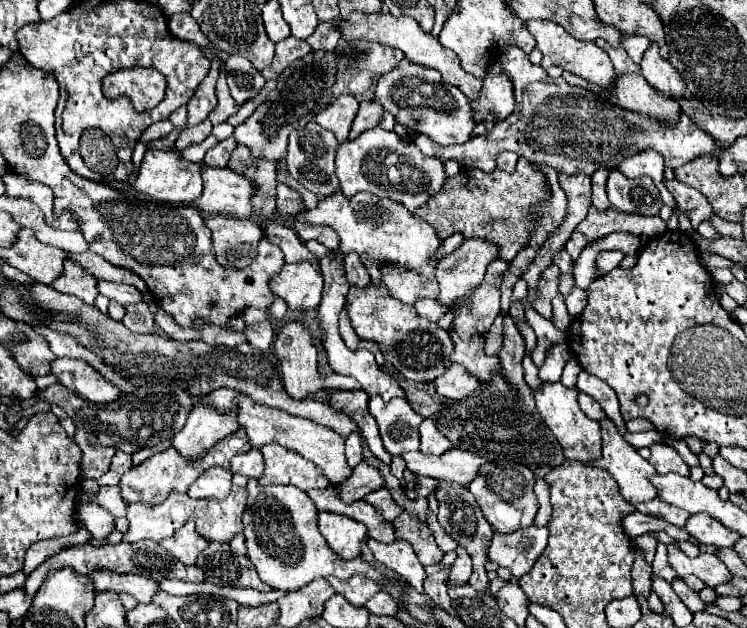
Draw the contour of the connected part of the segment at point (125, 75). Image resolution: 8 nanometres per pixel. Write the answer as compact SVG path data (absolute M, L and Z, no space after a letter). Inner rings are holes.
M127 68L105 76L103 94L111 100L129 96L137 112L155 108L165 98L165 76L155 68Z

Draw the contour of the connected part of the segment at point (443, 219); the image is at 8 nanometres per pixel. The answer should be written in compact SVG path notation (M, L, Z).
M519 158L513 174L499 168L493 172L479 172L477 168L461 168L453 178L445 180L441 192L429 196L429 200L413 214L429 222L439 238L447 238L461 232L465 238L483 238L499 248L497 258L513 260L517 252L527 244L533 226L533 216L527 212L531 204L547 202L551 194L545 190L547 176L533 170L529 160Z

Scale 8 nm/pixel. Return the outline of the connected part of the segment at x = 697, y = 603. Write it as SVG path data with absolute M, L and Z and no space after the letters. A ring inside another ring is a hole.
M677 578L673 584L673 590L677 592L677 596L683 600L683 604L691 610L691 612L699 612L699 610L705 610L709 606L709 602L703 602L701 596L697 592L693 592L681 578Z

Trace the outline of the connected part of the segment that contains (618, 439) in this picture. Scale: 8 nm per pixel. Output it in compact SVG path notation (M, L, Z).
M609 418L601 420L601 436L603 436L603 456L599 460L589 462L589 464L607 470L617 480L619 492L621 492L621 496L629 504L637 506L641 502L647 502L647 500L657 498L657 488L653 488L653 484L651 484L651 476L655 474L655 468L645 458L641 458L631 444L627 444L623 440L623 436L617 432L617 426L615 426L613 420L609 420Z

